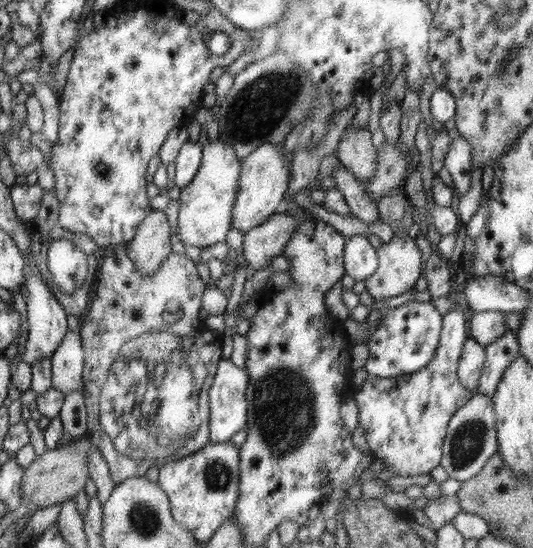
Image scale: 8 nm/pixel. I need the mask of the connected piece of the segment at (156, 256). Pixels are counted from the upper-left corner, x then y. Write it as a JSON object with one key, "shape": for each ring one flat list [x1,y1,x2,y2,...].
{"shape":[[154,210,145,217,144,224,136,230,136,236,128,243,129,259,143,274,160,270,172,255,171,226,165,210]]}

